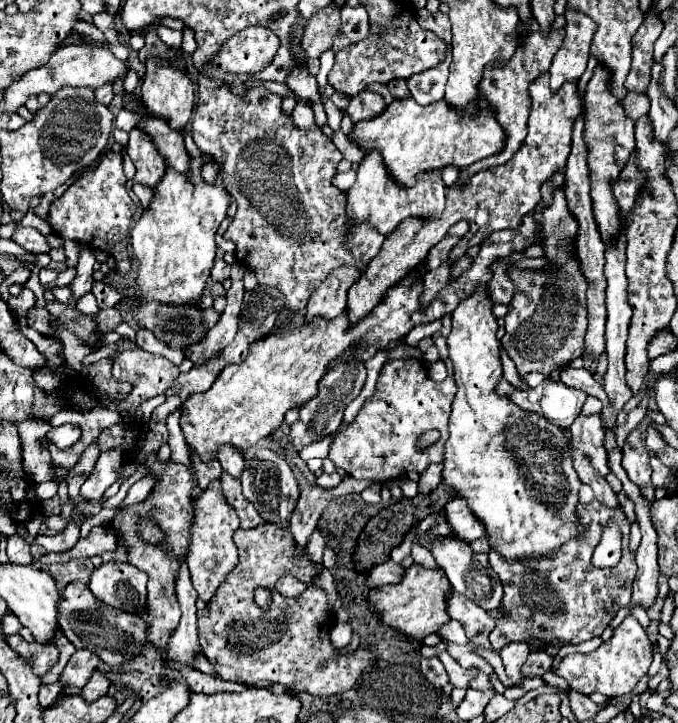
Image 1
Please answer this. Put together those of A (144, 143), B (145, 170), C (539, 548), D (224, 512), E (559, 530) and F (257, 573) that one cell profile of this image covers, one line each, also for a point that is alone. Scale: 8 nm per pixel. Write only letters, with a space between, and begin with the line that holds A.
A B
C E
D
F

